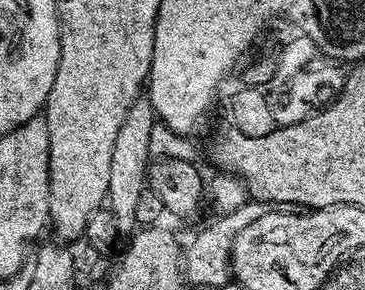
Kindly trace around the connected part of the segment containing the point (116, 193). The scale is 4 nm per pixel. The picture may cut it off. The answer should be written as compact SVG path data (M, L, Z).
M140 95L129 107L125 123L121 123L121 128L117 130L117 139L113 143L113 159L109 162L109 191L105 202L106 208L111 210L115 220L116 234L131 235L136 232L137 202L141 191L147 189L147 167L153 160L149 151L149 135L152 134L155 124L157 118L151 98Z

